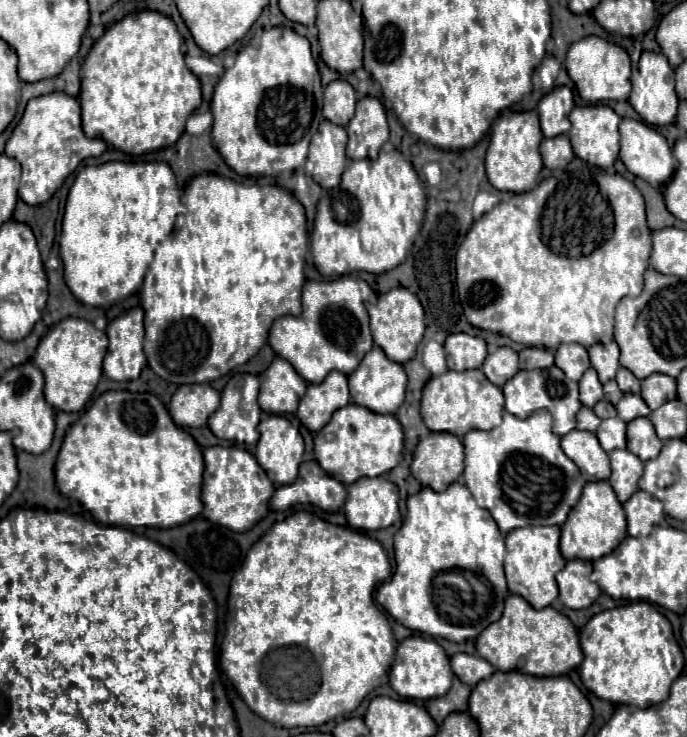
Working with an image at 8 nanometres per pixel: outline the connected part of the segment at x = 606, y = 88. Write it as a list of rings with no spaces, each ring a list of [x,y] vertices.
[[[587,36],[575,44],[571,44],[565,60],[565,68],[569,72],[569,78],[573,80],[579,96],[589,104],[601,104],[609,100],[627,100],[631,92],[631,62],[629,54],[619,48],[617,44],[611,44],[607,40],[601,40],[597,36]]]

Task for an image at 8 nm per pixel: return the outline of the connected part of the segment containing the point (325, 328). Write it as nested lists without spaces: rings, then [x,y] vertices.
[[[341,276],[335,280],[309,280],[303,288],[303,314],[299,318],[295,316],[283,316],[275,320],[269,332],[269,344],[275,350],[277,356],[283,356],[297,372],[307,380],[309,384],[319,384],[325,380],[325,376],[331,370],[339,370],[343,374],[351,374],[359,360],[373,348],[373,338],[369,330],[369,316],[367,316],[367,304],[375,304],[377,294],[367,286],[363,280],[355,280],[353,276]]]

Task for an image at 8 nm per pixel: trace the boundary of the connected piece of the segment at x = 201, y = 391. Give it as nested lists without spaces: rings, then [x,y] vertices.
[[[209,384],[181,386],[171,398],[169,414],[181,428],[201,428],[219,408],[219,400],[219,392]]]

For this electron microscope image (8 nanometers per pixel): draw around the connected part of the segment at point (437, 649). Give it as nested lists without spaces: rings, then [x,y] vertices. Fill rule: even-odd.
[[[411,636],[397,646],[395,662],[389,672],[389,684],[401,698],[409,698],[409,700],[439,698],[451,688],[451,678],[453,672],[449,666],[449,656],[433,638]]]

